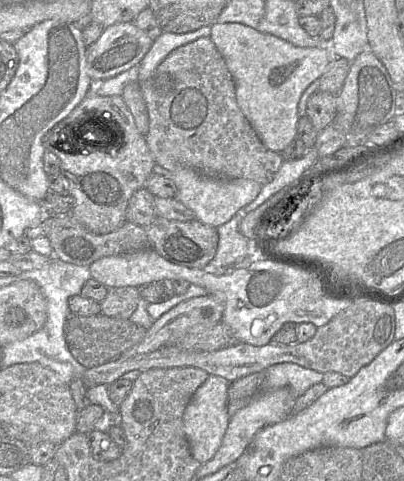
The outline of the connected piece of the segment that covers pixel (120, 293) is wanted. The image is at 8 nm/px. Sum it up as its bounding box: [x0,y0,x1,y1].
[100,287,141,319]

